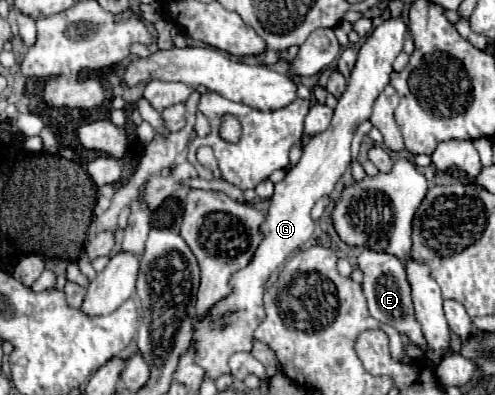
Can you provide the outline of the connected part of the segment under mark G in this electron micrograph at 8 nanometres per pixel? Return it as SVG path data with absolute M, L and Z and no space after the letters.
M393 17L377 25L367 37L365 43L359 49L357 63L353 67L351 79L347 81L345 93L339 97L333 121L321 137L313 137L305 145L305 153L301 161L287 171L285 179L275 185L275 193L269 199L269 211L261 225L263 241L259 243L253 259L247 263L247 267L235 271L229 279L231 293L215 303L213 307L225 307L223 313L219 311L207 311L201 319L195 321L193 327L193 341L191 349L195 351L195 363L205 369L205 377L217 379L223 373L229 373L229 357L237 351L251 351L253 331L259 323L265 321L265 307L263 307L263 295L267 289L267 283L273 273L279 271L279 267L303 245L311 239L315 231L315 223L309 217L311 207L317 199L329 195L339 181L339 177L345 173L345 169L351 165L351 139L357 127L371 117L371 107L381 89L389 83L389 75L393 71L395 57L403 51L405 37L409 35L409 27L403 17Z

